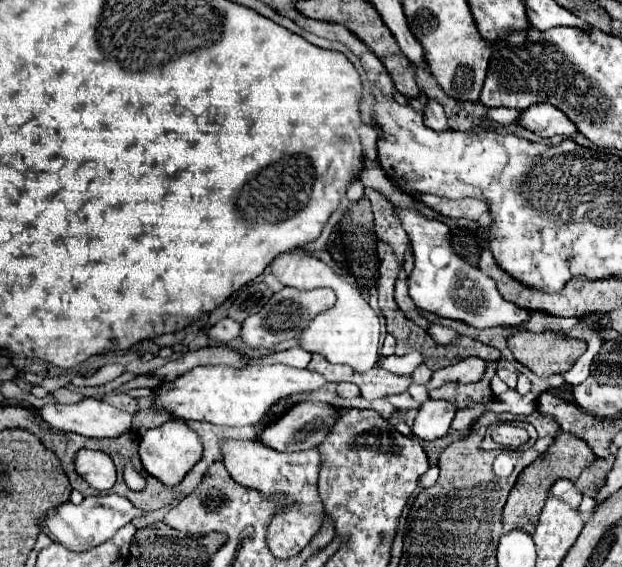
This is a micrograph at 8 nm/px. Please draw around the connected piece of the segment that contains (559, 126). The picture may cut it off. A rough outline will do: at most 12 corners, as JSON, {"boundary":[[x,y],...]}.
{"boundary":[[553,105],[527,107],[517,123],[539,137],[577,133]]}

